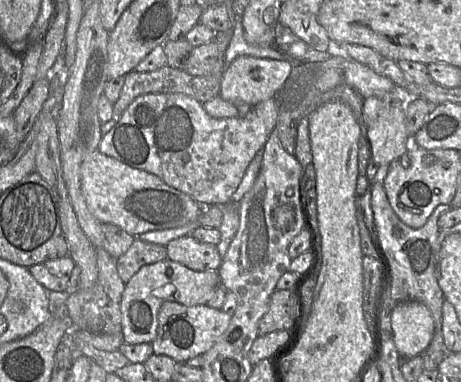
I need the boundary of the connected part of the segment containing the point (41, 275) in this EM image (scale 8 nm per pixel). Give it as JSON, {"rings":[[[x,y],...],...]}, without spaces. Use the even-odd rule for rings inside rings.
{"rings":[[[66,256],[34,265],[28,270],[48,292],[65,292],[68,289],[69,279],[74,267],[74,261]]]}

